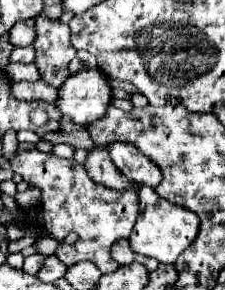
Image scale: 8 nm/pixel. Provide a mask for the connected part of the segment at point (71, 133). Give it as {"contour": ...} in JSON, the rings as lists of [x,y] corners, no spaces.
{"contour":[[[68,117],[62,118],[59,129],[45,134],[42,140],[52,144],[64,143],[73,145],[73,147],[77,147],[77,149],[91,149],[91,137],[86,127],[71,123]]]}

